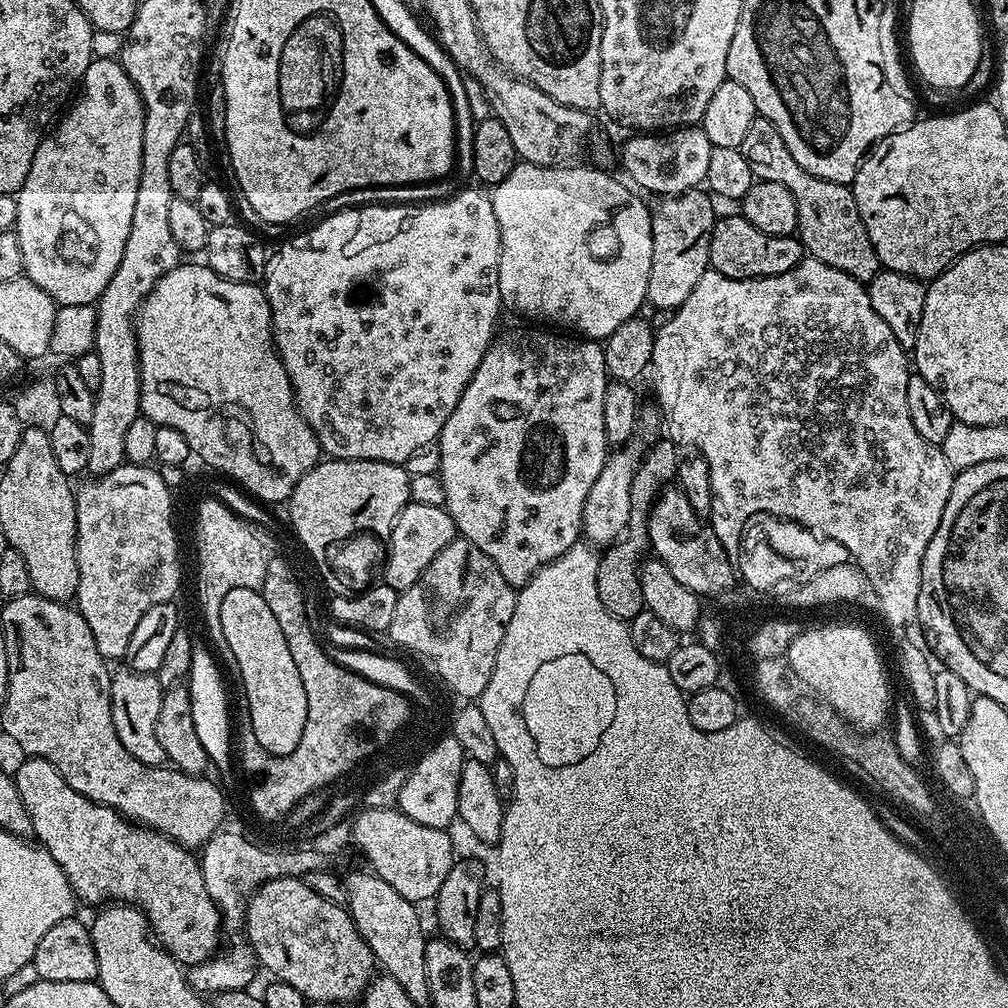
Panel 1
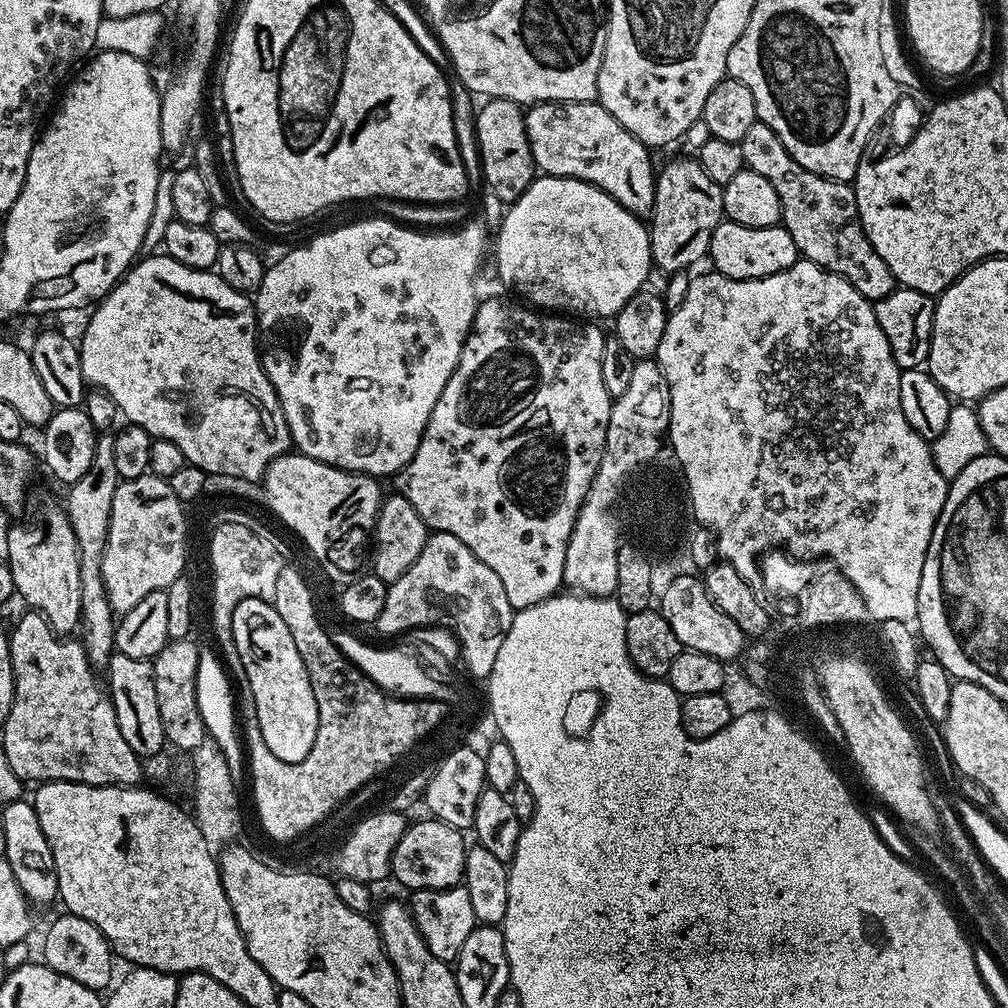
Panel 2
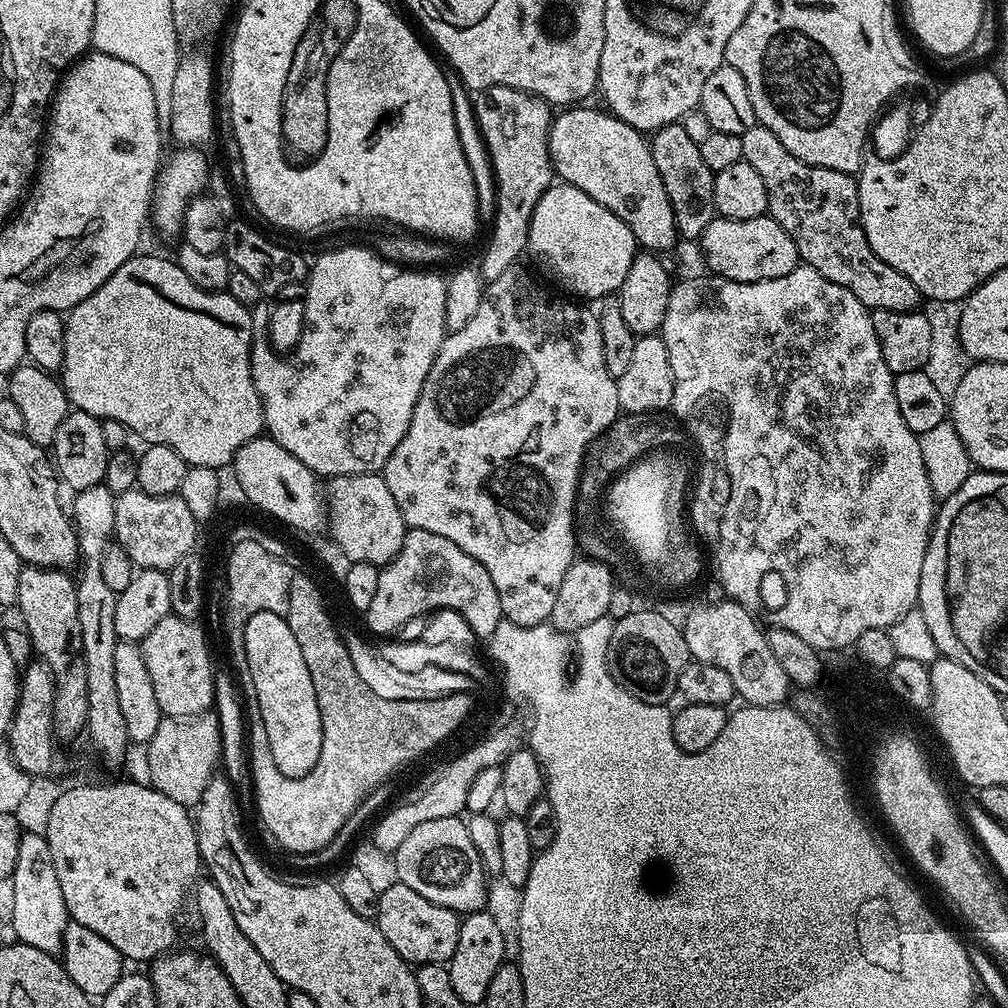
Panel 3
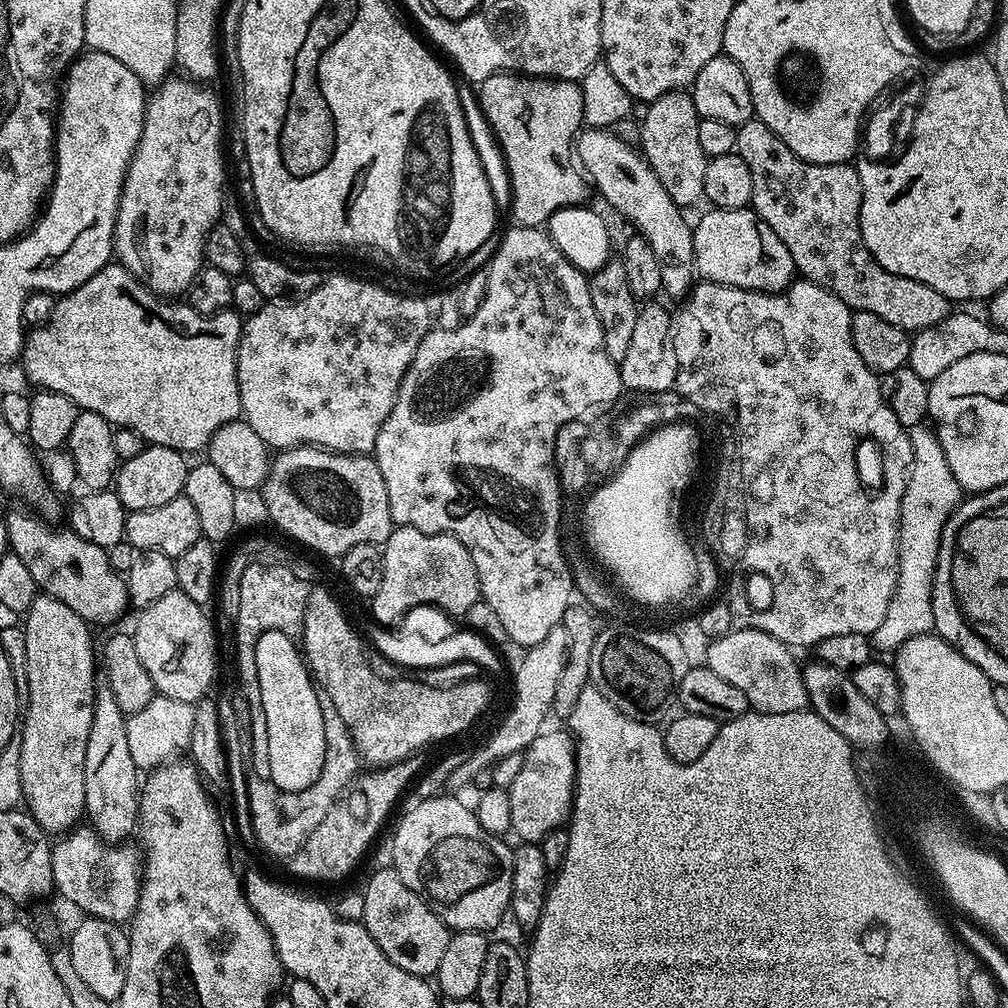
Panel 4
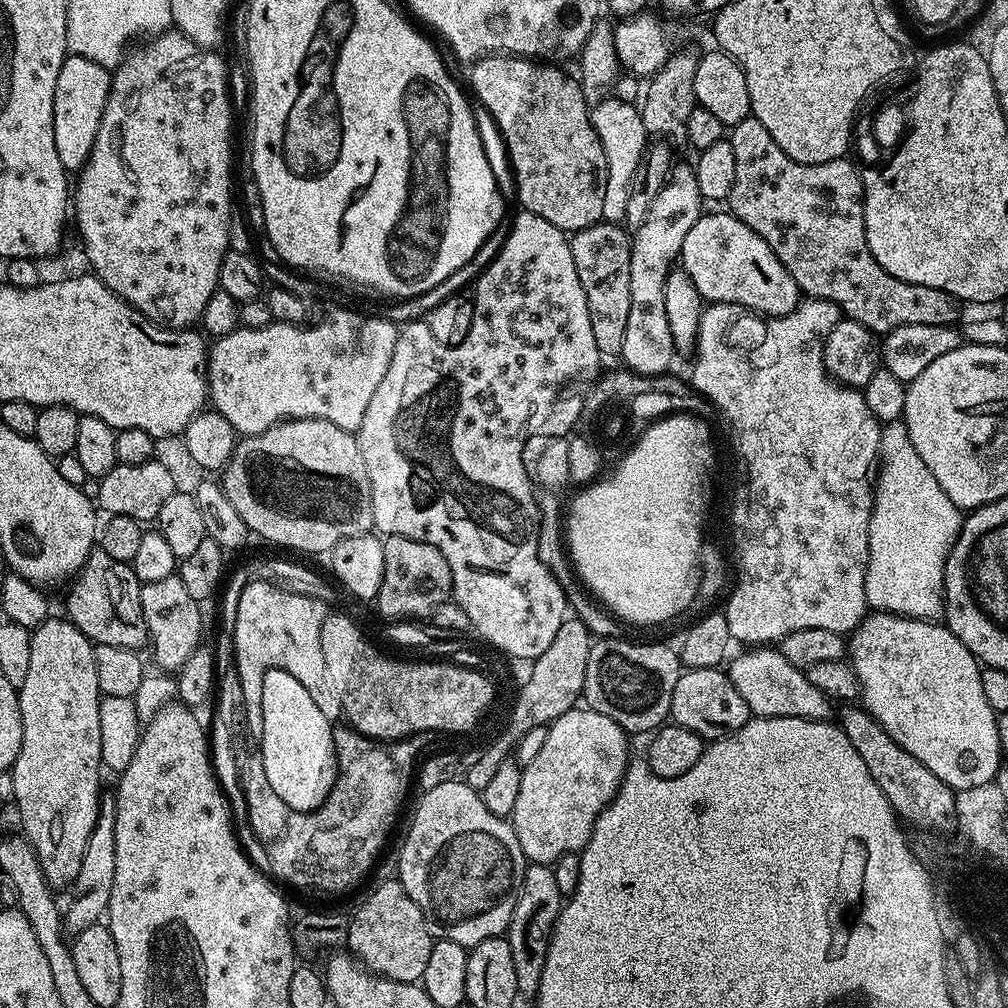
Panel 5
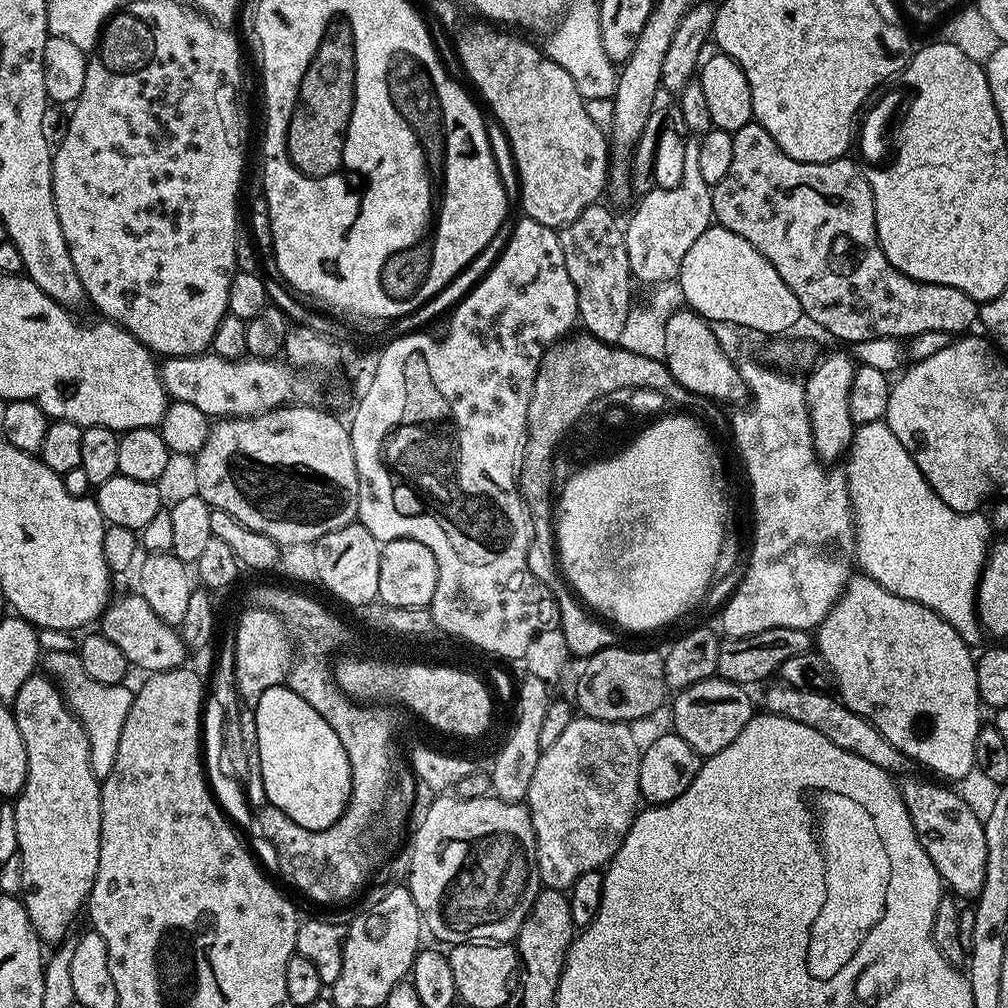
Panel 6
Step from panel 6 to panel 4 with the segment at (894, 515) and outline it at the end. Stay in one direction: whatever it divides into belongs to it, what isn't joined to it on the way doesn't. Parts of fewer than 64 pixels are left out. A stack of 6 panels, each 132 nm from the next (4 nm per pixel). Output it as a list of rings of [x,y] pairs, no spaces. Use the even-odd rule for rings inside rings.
[[[923,423],[909,428],[908,437],[912,443],[912,469],[908,472],[900,507],[898,578],[890,606],[886,606],[885,618],[870,636],[871,647],[877,653],[895,653],[910,638],[933,631],[932,579],[940,553],[940,535],[949,514],[956,511],[962,499],[960,483],[958,478],[954,478],[946,462],[935,431],[927,423]]]

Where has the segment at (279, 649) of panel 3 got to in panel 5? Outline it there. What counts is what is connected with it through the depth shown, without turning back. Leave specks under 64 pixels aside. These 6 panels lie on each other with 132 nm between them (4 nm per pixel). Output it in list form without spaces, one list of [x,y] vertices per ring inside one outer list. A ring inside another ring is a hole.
[[[284,668],[266,670],[262,678],[262,738],[258,742],[265,762],[267,781],[293,813],[312,812],[330,794],[336,781],[336,750],[333,721],[326,718],[322,705],[310,698],[310,690]]]

